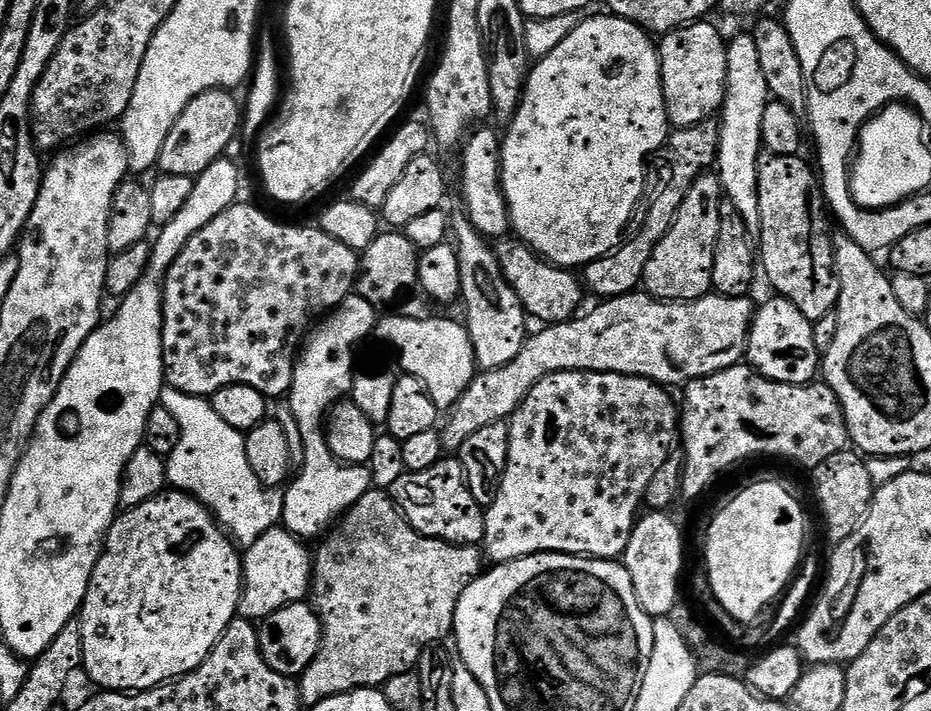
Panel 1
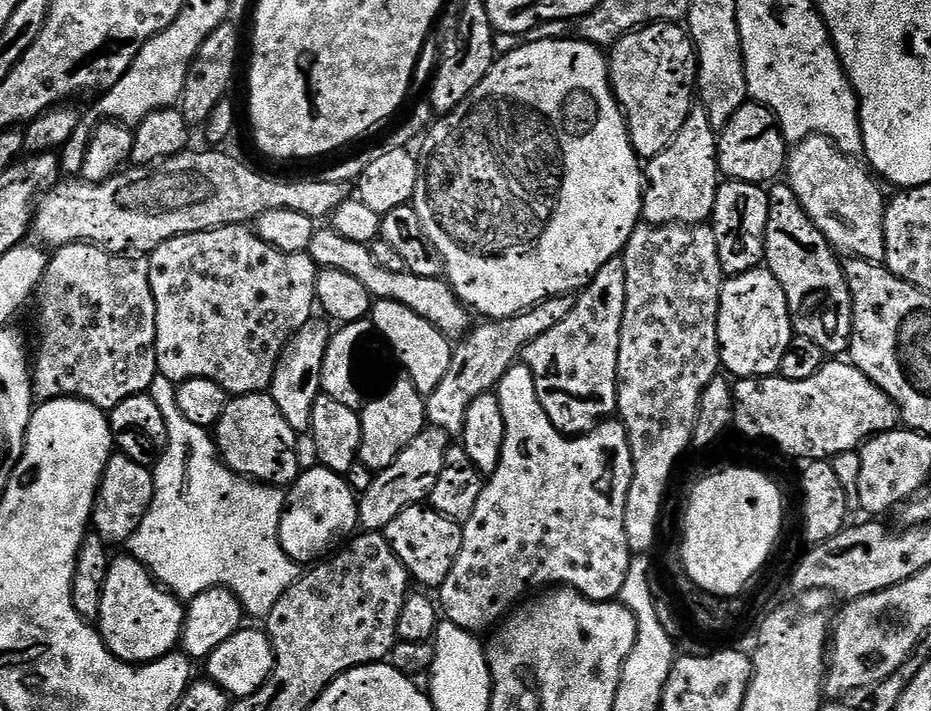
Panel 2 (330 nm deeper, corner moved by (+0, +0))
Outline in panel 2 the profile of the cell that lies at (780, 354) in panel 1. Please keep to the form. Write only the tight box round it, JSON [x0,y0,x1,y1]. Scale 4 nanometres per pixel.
[716,267,794,380]

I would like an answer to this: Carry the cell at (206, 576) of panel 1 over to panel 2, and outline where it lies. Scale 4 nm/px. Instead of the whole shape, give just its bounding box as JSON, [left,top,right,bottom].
[98,554,186,664]

